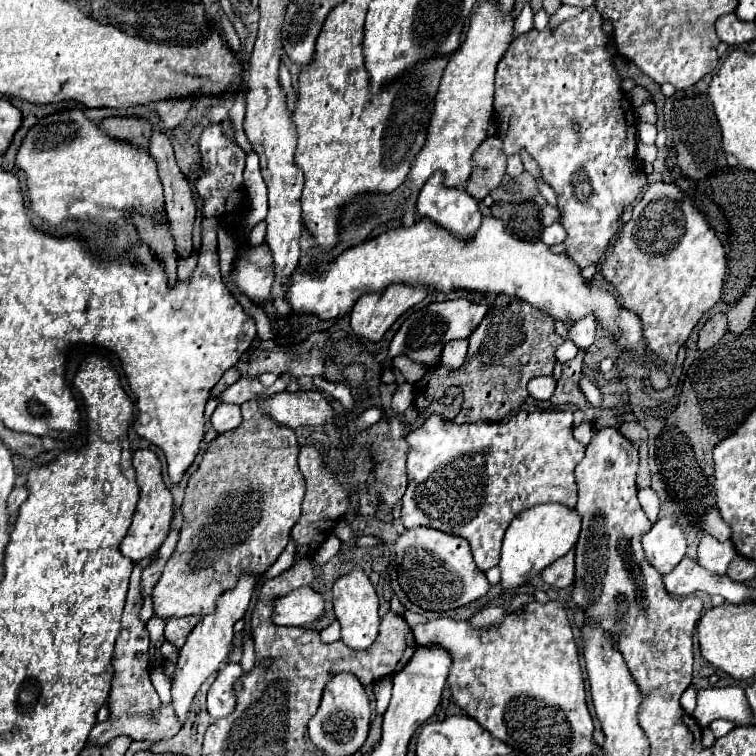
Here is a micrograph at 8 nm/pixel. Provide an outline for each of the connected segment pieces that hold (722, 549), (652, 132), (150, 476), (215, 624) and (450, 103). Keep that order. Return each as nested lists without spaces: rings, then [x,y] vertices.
[[[703,537],[697,551],[697,563],[715,575],[725,575],[727,565],[735,557],[731,541],[717,541],[715,537]]]
[[[639,123],[639,125],[637,125],[637,141],[639,141],[639,143],[653,145],[653,143],[655,143],[655,137],[657,137],[655,125],[649,125],[649,123]]]
[[[149,449],[137,451],[133,455],[133,467],[137,471],[139,501],[137,501],[137,507],[135,507],[135,513],[133,513],[133,523],[129,527],[129,533],[121,541],[119,549],[131,561],[141,561],[141,559],[157,553],[159,547],[163,545],[163,541],[167,539],[169,525],[171,525],[171,519],[173,519],[173,497],[171,497],[171,491],[163,483],[161,461],[157,459],[157,455],[153,451],[149,451]]]
[[[243,573],[237,581],[237,585],[233,589],[227,589],[215,603],[215,611],[209,615],[203,615],[201,621],[193,627],[193,631],[189,633],[183,649],[179,651],[179,663],[177,663],[177,671],[175,671],[175,679],[171,685],[171,697],[173,697],[173,707],[181,719],[181,723],[185,723],[189,707],[193,703],[195,693],[199,691],[199,687],[205,683],[205,679],[215,673],[219,669],[219,665],[227,659],[231,641],[233,641],[233,625],[245,617],[251,597],[255,593],[255,585],[257,585],[259,577],[253,573]]]
[[[485,1],[471,17],[471,25],[461,47],[449,57],[447,69],[443,71],[441,85],[435,95],[435,109],[431,121],[427,125],[427,141],[423,149],[417,153],[411,171],[407,175],[411,187],[411,199],[401,205],[403,207],[403,225],[413,225],[419,215],[415,209],[417,195],[423,183],[435,171],[443,173],[443,185],[459,187],[469,179],[471,173],[471,155],[487,137],[487,125],[493,117],[493,101],[495,101],[495,71],[497,63],[503,59],[507,47],[513,41],[513,25],[515,13],[503,13],[499,3]]]

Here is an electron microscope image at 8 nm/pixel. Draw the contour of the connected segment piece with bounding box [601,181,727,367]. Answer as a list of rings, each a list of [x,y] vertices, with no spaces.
[[[657,181],[647,187],[641,201],[633,207],[631,219],[623,225],[617,241],[601,263],[601,275],[615,287],[621,305],[639,315],[647,351],[655,353],[671,367],[675,367],[677,351],[687,341],[701,315],[719,301],[725,271],[727,259],[715,231],[707,225],[705,217],[695,209],[695,205],[683,197],[681,189],[665,181]]]

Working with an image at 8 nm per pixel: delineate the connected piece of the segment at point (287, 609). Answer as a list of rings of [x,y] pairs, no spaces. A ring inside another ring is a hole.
[[[299,587],[277,599],[271,621],[275,625],[299,627],[317,621],[323,613],[325,613],[323,595],[315,593],[311,587]]]

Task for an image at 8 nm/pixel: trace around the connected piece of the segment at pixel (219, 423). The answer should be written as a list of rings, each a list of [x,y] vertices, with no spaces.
[[[221,403],[211,417],[211,425],[219,433],[225,433],[225,431],[239,427],[241,421],[243,421],[241,409],[239,409],[239,405],[233,405],[233,403]]]

